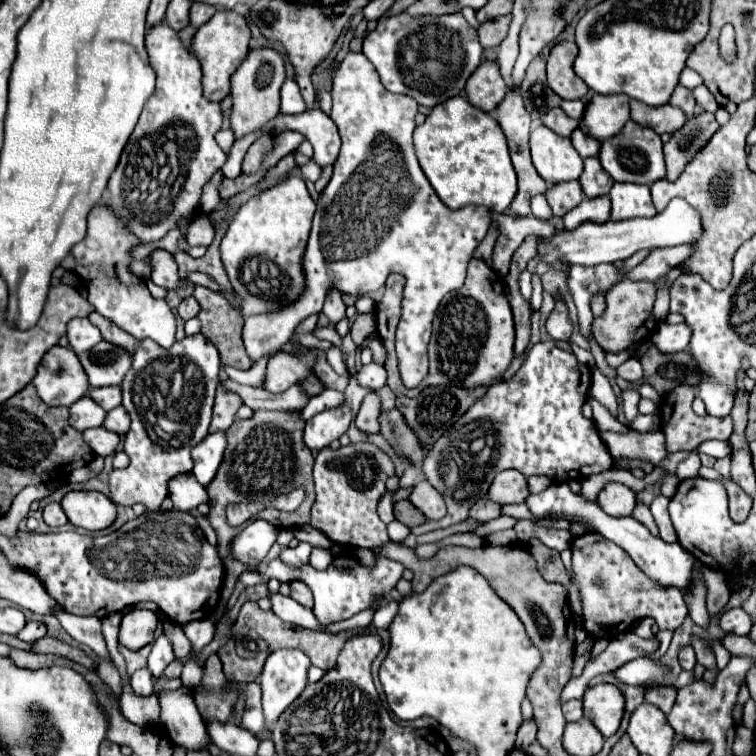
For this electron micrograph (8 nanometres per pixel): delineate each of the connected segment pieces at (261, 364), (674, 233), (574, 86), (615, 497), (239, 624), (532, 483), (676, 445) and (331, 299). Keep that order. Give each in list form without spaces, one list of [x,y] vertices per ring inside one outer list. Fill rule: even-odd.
[[[263,357],[261,361],[257,361],[251,369],[241,371],[241,369],[233,369],[233,367],[225,367],[229,379],[243,383],[243,385],[251,385],[251,387],[263,387],[263,377],[267,371],[267,357]]]
[[[673,199],[663,213],[651,219],[635,217],[625,221],[605,221],[605,223],[585,223],[573,231],[559,231],[555,237],[539,239],[539,257],[543,263],[567,263],[567,265],[599,265],[615,263],[631,257],[639,249],[673,247],[691,243],[701,237],[701,219],[695,209],[691,209],[683,199]]]
[[[559,41],[547,59],[547,81],[549,87],[561,99],[581,99],[589,87],[575,75],[573,61],[577,57],[575,41]]]
[[[607,483],[601,489],[597,503],[611,517],[627,517],[635,509],[635,493],[623,483]]]
[[[247,601],[241,607],[241,613],[235,621],[235,631],[239,629],[249,629],[255,631],[261,639],[265,639],[269,643],[269,651],[277,651],[277,649],[285,649],[285,647],[293,647],[293,649],[301,649],[315,667],[329,671],[331,667],[335,667],[337,657],[343,649],[343,645],[353,637],[355,631],[341,631],[341,633],[321,633],[321,631],[311,631],[311,629],[303,629],[303,627],[291,627],[287,623],[283,623],[273,611],[263,611],[259,609],[259,605],[255,601]]]
[[[529,477],[527,485],[529,485],[529,493],[541,493],[543,489],[547,489],[553,481],[549,477]]]
[[[679,385],[671,393],[667,393],[659,403],[659,411],[661,411],[661,419],[663,419],[661,421],[661,431],[667,437],[667,451],[669,453],[693,451],[707,439],[729,439],[729,435],[733,431],[731,415],[727,415],[727,417],[709,417],[709,415],[699,417],[691,409],[693,399],[695,399],[695,389],[691,385]]]
[[[331,289],[331,293],[327,293],[327,301],[323,305],[323,313],[327,315],[329,321],[339,323],[345,317],[345,303],[343,303],[343,295],[335,293],[335,289]]]

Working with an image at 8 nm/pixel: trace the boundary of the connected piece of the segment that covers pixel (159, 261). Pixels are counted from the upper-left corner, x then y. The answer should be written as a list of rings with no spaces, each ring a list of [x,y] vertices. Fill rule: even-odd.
[[[153,249],[149,255],[149,265],[151,265],[151,281],[153,283],[157,283],[165,289],[175,289],[179,285],[177,263],[169,251]]]

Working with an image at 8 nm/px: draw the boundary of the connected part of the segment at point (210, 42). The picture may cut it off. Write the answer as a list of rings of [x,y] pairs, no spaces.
[[[217,11],[211,21],[201,25],[189,45],[189,51],[193,57],[199,59],[203,69],[203,95],[213,101],[221,103],[229,95],[229,77],[237,71],[237,67],[243,63],[243,59],[249,53],[249,41],[251,31],[243,15],[237,15],[235,11]]]

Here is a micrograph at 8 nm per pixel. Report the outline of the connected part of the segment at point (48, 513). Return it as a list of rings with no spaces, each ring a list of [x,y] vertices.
[[[47,503],[43,507],[43,519],[49,527],[61,527],[61,525],[67,523],[67,515],[63,513],[59,503]]]

